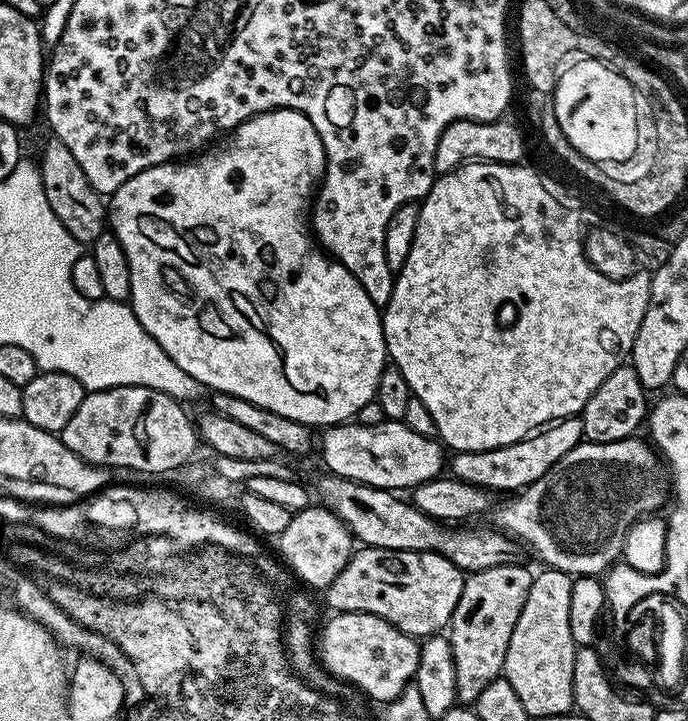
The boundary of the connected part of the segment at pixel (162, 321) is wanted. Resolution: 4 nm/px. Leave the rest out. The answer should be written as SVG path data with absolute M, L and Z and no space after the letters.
M276 108L273 112L260 112L254 118L247 120L245 124L239 124L232 129L230 135L225 140L228 141L221 148L209 147L207 150L201 151L195 158L188 158L183 162L159 164L153 168L142 170L138 174L131 176L126 182L122 182L122 186L118 186L118 190L112 193L110 197L110 231L118 238L122 250L126 250L126 262L130 262L131 310L138 318L138 322L142 322L144 331L154 338L154 342L158 342L158 346L162 346L162 350L166 350L166 354L170 354L170 358L174 362L178 362L178 366L182 370L186 370L186 374L190 374L190 378L194 378L197 384L203 384L205 389L212 392L234 394L238 398L246 398L246 402L254 402L254 406L262 406L266 410L274 410L274 414L282 414L286 418L294 418L298 422L309 426L317 426L316 424L320 424L319 426L331 426L351 421L355 417L356 412L362 410L362 406L366 406L371 400L376 399L378 378L382 374L386 363L384 322L381 309L377 308L374 302L370 302L370 294L366 294L366 290L362 290L362 282L358 282L358 278L354 278L354 274L350 274L350 270L346 270L334 258L330 258L329 253L325 252L314 239L314 233L310 227L310 217L314 197L324 175L326 163L324 147L320 141L318 130L314 130L312 123L300 112L295 112L292 108Z

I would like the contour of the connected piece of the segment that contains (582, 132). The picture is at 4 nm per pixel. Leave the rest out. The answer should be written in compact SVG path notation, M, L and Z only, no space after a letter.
M580 58L576 61L577 64L569 63L559 73L555 93L550 100L550 107L558 118L558 126L562 126L562 134L566 134L574 150L601 165L609 166L619 160L630 159L640 144L636 89L603 60Z

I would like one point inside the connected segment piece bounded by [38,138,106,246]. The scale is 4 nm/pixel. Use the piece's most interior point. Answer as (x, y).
(76, 204)

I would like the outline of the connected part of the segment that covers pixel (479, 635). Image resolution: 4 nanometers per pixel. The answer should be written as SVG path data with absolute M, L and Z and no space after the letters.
M517 562L490 566L465 579L450 625L456 698L461 705L475 705L478 694L482 694L482 690L486 690L486 686L490 686L490 682L497 680L504 671L510 634L514 634L518 614L522 614L522 606L532 585L533 573L527 572L522 565Z

